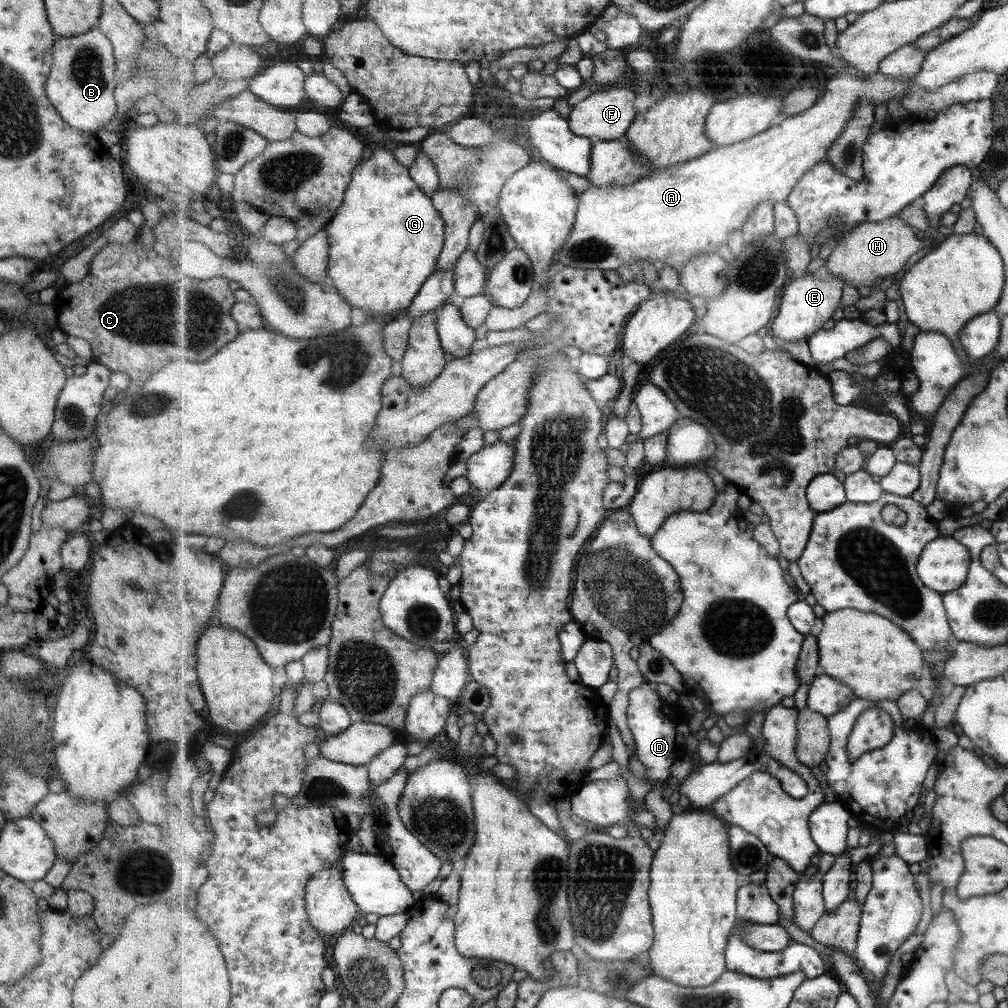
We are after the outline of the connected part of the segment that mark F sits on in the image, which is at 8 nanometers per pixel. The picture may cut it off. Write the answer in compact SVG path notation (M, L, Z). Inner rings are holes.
M611 88L608 91L593 91L593 94L577 103L570 115L570 127L575 134L581 136L588 136L593 138L596 136L599 140L620 140L624 139L628 133L629 128L633 125L637 115L635 114L635 100L637 100L637 94L627 90L627 88Z

